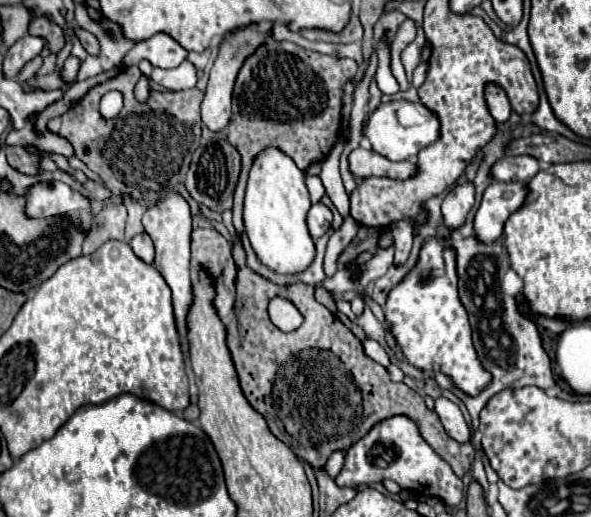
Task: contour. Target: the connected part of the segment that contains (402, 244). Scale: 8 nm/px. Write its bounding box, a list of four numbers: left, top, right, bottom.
[390,221,412,267]

